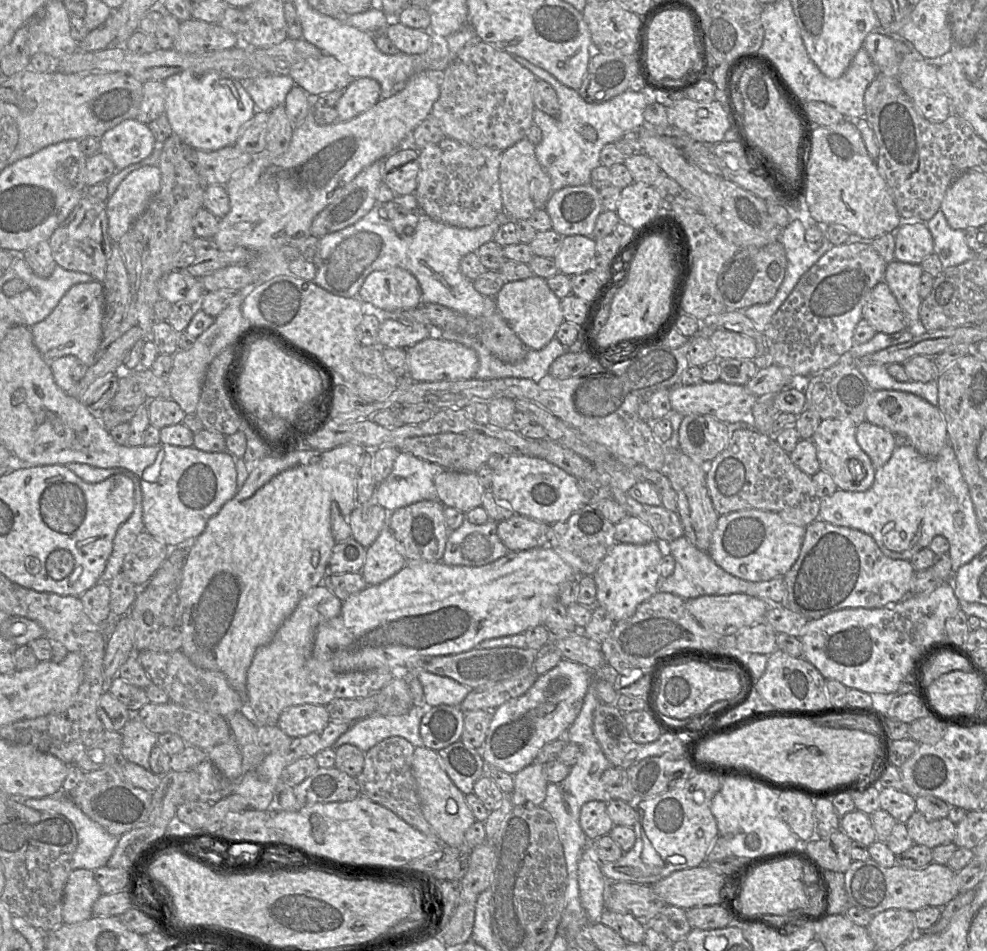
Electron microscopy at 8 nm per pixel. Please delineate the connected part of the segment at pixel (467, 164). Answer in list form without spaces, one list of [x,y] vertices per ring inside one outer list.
[[[451,138],[428,144],[419,150],[418,185],[414,195],[419,206],[433,220],[450,226],[474,229],[492,223],[504,213],[500,189],[500,163],[502,154],[496,148],[474,147]]]

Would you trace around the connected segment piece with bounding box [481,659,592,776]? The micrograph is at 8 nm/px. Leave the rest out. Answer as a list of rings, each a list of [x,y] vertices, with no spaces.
[[[561,659],[553,669],[543,675],[539,675],[526,693],[502,704],[493,711],[492,720],[481,749],[483,760],[512,776],[532,764],[541,748],[551,741],[562,738],[575,721],[591,681],[591,670],[582,664],[566,659]]]

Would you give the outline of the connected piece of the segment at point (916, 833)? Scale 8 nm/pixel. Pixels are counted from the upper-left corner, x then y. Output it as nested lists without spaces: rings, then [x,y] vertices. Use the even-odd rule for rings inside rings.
[[[916,810],[905,824],[914,844],[930,849],[952,843],[955,837],[956,824],[947,817],[930,819]]]

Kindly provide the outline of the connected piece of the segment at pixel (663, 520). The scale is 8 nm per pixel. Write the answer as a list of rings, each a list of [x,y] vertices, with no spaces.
[[[612,487],[612,498],[619,503],[629,515],[647,523],[654,531],[657,541],[671,542],[684,535],[680,517],[677,512],[664,506],[650,506],[631,498],[619,487]]]

